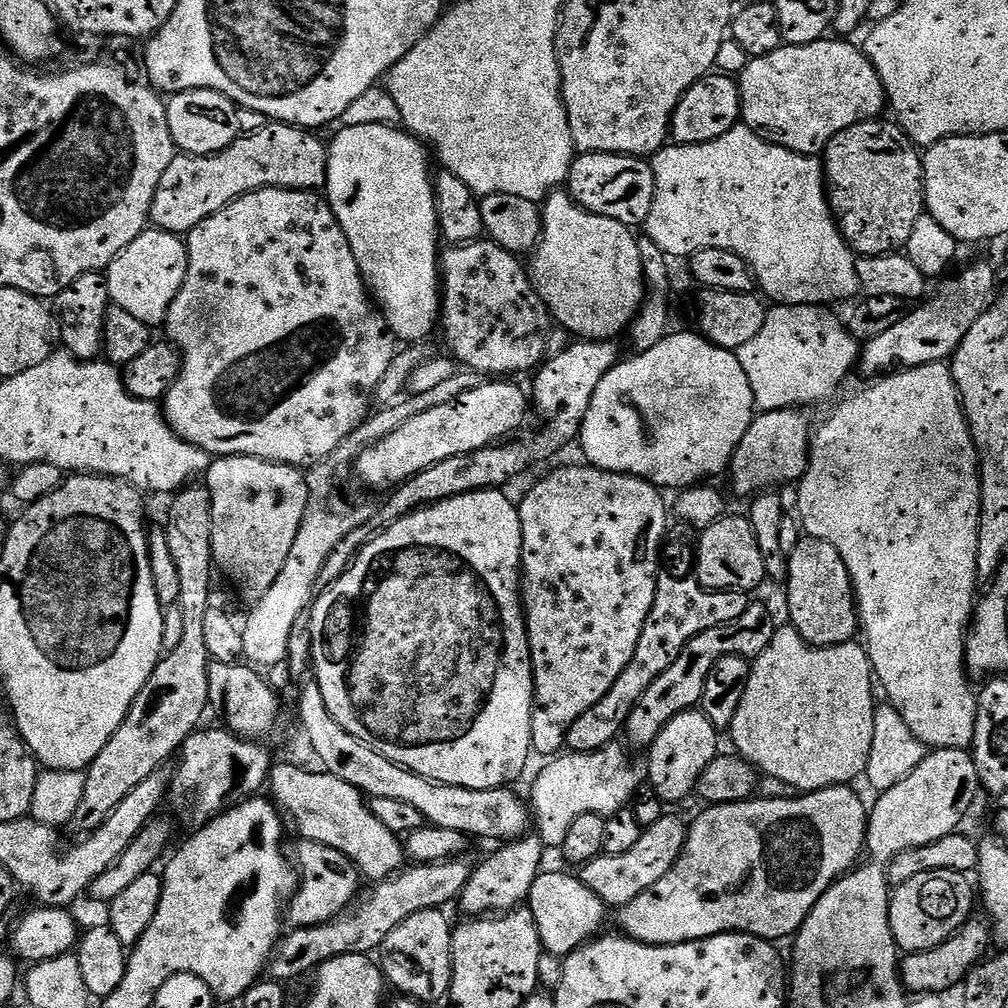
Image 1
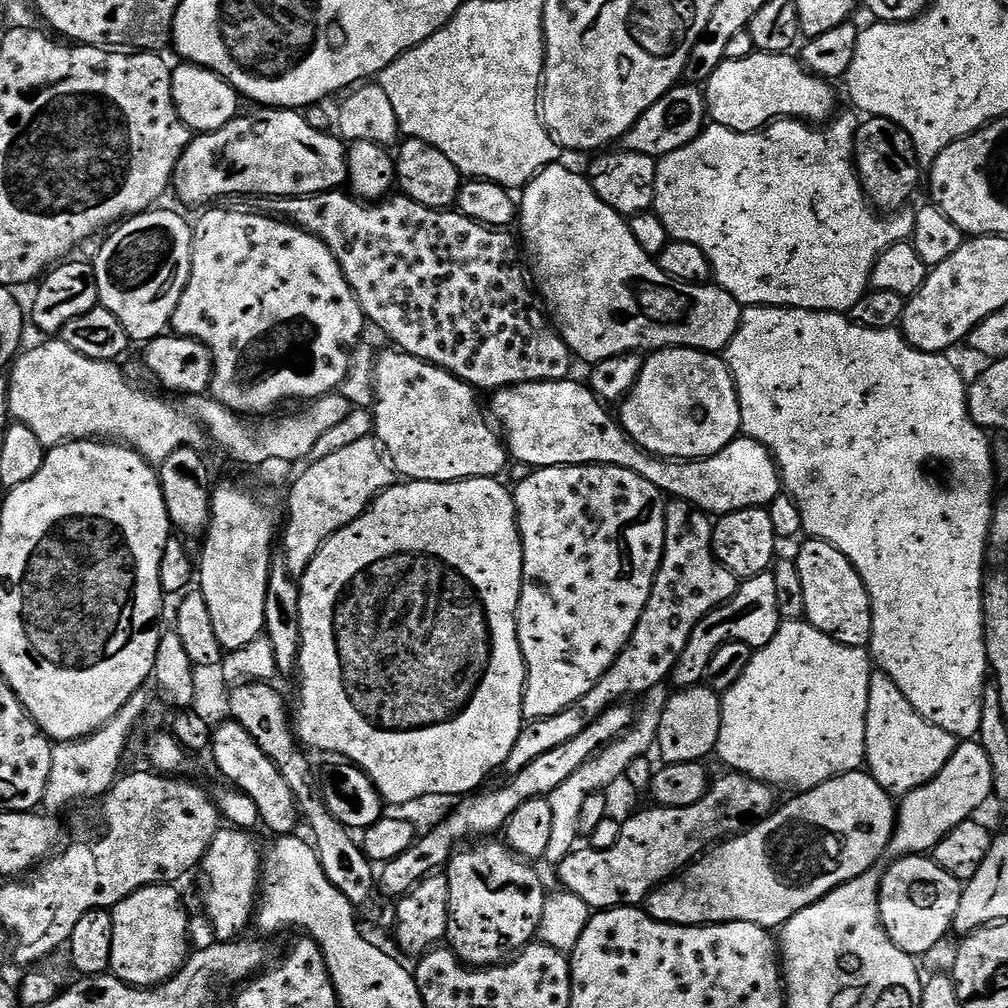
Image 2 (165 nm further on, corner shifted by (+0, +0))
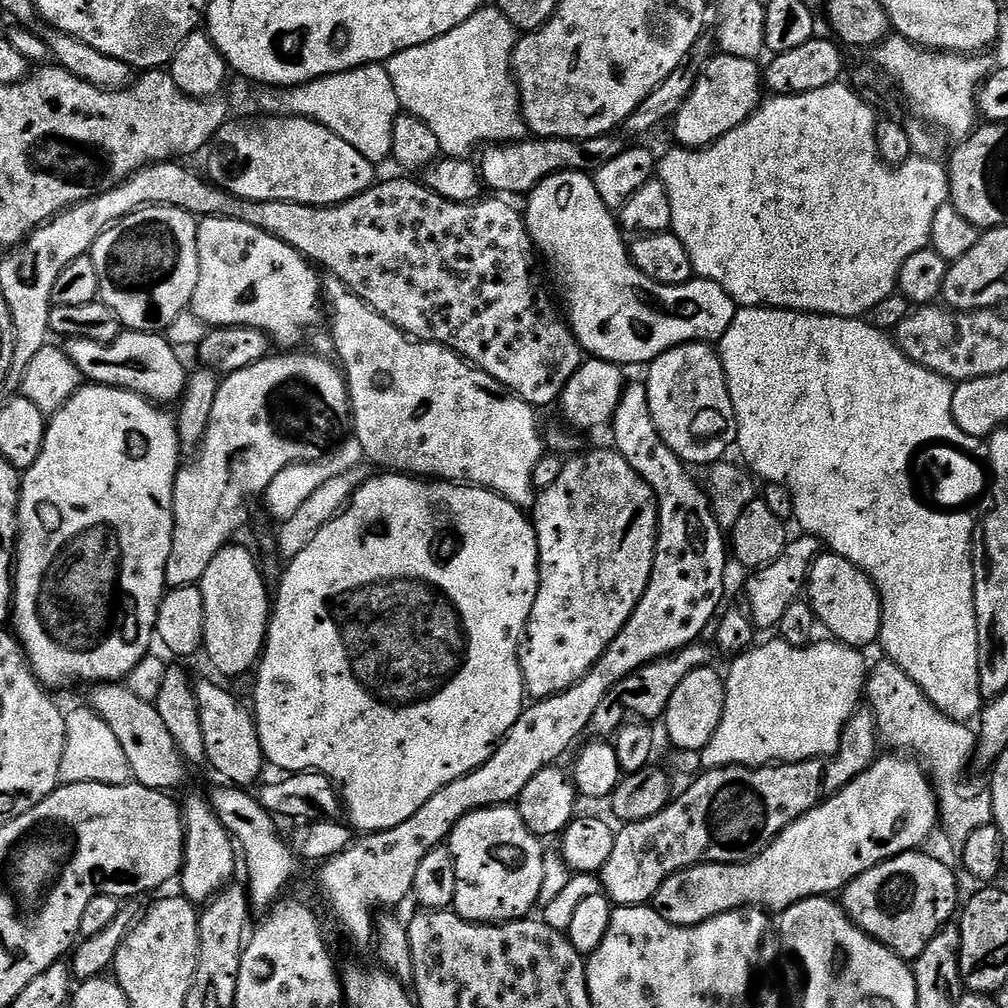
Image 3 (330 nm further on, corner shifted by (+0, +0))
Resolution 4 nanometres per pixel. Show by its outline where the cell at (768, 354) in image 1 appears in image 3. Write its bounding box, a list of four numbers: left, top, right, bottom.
[718,307,990,722]

